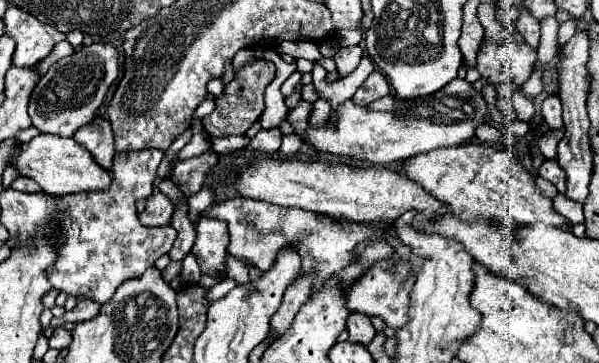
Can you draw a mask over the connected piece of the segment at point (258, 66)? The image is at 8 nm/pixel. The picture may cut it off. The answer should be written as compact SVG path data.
M254 60L252 64L246 64L234 76L234 80L226 84L224 96L216 100L216 110L210 116L202 118L202 126L208 130L208 134L214 138L224 138L236 132L244 132L244 128L250 128L264 110L264 90L274 80L274 76L276 76L276 68L268 60Z

